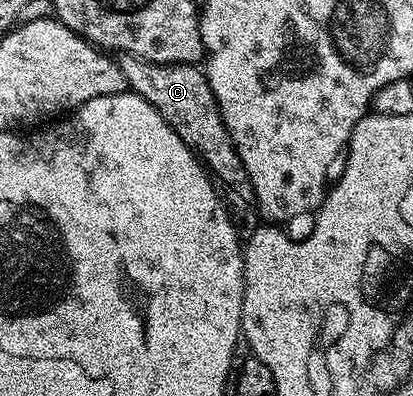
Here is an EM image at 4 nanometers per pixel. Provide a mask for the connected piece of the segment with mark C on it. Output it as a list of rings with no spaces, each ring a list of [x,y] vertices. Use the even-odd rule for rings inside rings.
[[[130,53],[120,54],[119,64],[126,86],[147,99],[147,103],[151,103],[151,107],[155,107],[155,111],[159,111],[159,115],[167,119],[171,131],[175,131],[175,135],[179,135],[179,139],[183,139],[189,150],[197,155],[198,161],[205,166],[211,183],[217,188],[219,199],[238,237],[247,239],[259,224],[257,196],[239,159],[237,146],[225,130],[223,115],[204,72],[197,65],[156,65],[133,57]]]

